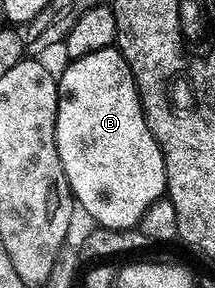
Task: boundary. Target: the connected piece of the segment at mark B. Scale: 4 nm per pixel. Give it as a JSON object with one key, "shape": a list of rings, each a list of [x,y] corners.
{"shape":[[[116,46],[95,50],[95,54],[83,54],[83,58],[69,60],[66,68],[59,72],[57,81],[57,121],[55,122],[55,142],[59,150],[59,162],[63,162],[63,170],[67,174],[69,189],[73,192],[73,199],[94,221],[94,225],[103,228],[137,228],[141,223],[141,218],[147,206],[151,206],[155,201],[162,199],[166,195],[165,187],[165,163],[161,148],[157,144],[157,139],[151,134],[151,130],[145,121],[145,112],[141,108],[141,99],[137,93],[137,83],[123,58],[123,54]]]}

